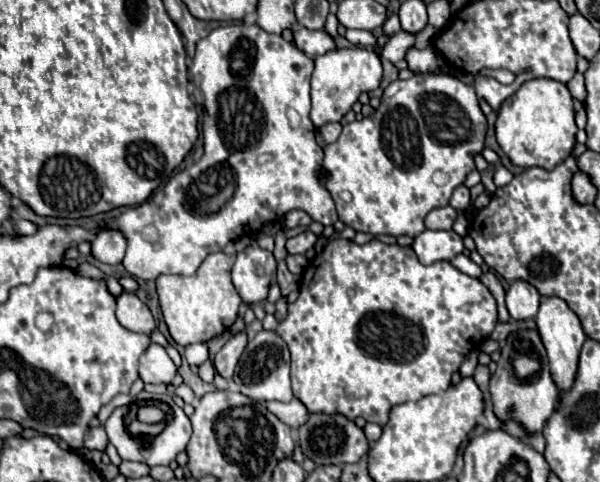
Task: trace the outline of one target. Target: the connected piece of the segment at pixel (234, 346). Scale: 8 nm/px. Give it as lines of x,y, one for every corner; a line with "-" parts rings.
240,333
240,335
232,337
232,339
216,353
216,357
214,357
214,367
216,367
216,371
218,371
220,377
232,379
234,369
236,369
236,365
238,365
238,359
240,359
244,347
246,347
246,333

